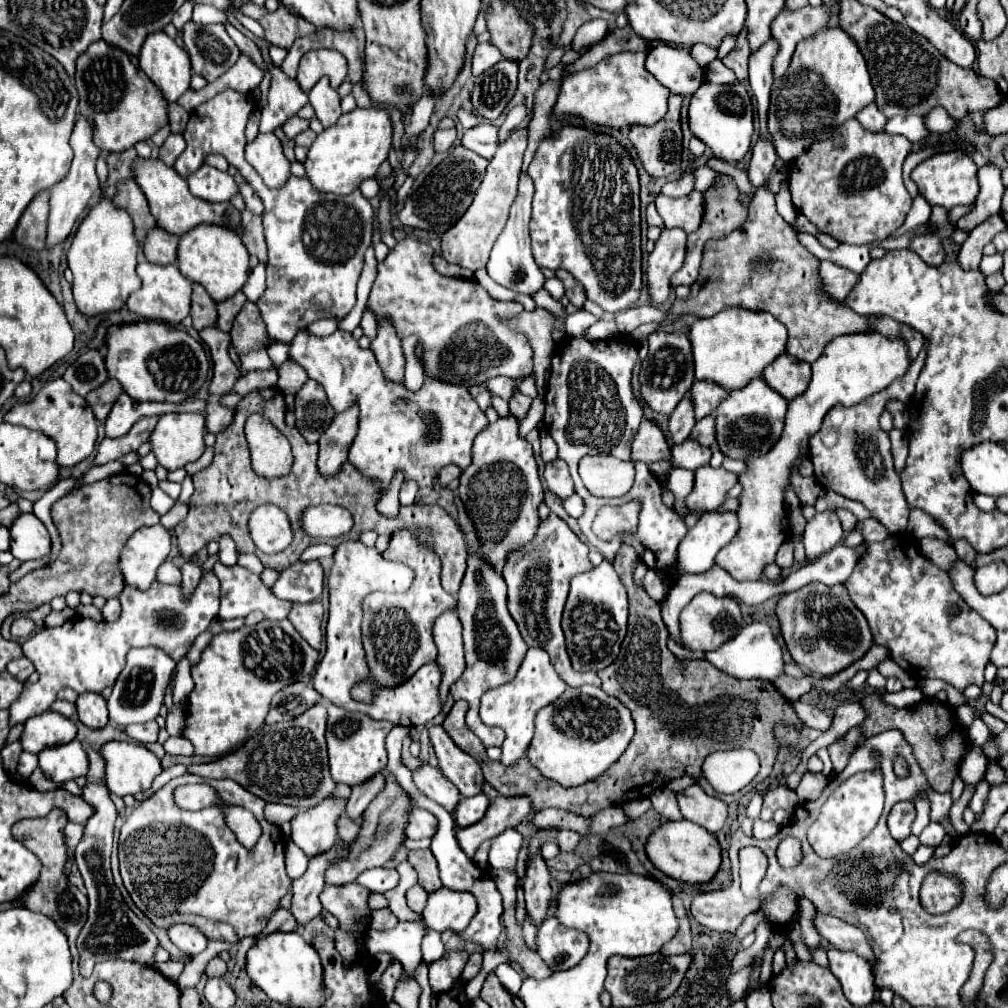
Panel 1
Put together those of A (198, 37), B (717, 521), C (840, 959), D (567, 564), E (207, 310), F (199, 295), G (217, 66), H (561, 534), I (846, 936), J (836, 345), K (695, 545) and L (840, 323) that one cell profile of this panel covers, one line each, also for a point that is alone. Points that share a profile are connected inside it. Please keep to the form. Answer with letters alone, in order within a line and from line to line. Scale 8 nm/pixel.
A G
B K
C
D H
E F
I
J
L

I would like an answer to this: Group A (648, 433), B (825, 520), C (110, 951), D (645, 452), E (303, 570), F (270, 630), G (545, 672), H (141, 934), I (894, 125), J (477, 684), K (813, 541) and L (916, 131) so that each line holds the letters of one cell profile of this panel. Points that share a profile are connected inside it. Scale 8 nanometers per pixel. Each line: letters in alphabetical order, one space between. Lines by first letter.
A D
B K
C H
E
F
G
I L
J

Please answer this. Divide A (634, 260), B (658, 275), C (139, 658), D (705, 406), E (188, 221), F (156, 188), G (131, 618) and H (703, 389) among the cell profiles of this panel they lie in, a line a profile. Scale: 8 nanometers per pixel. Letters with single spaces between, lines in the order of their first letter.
A
B
C
D H
E F
G

